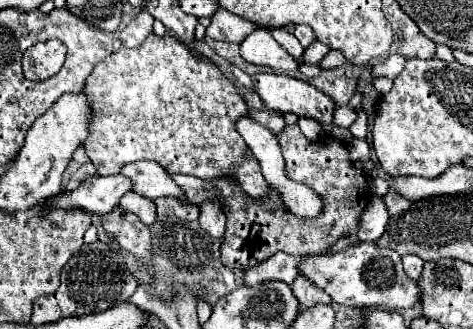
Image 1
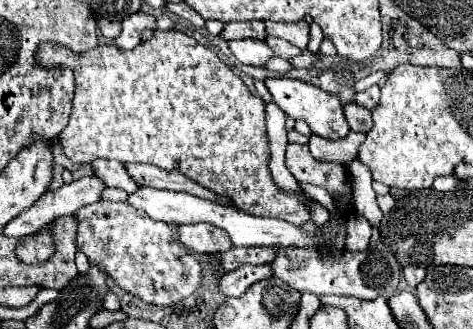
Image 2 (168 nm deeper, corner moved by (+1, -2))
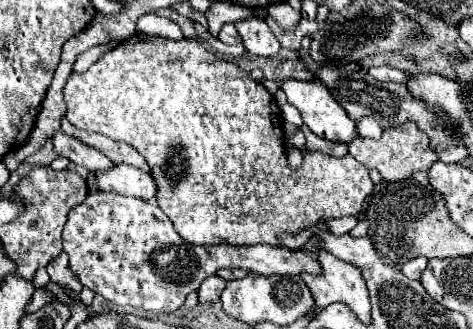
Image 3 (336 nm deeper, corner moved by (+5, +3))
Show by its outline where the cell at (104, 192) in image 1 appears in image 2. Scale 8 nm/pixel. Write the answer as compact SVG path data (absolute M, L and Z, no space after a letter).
M90 174L90 176L84 176L84 178L74 180L74 182L70 182L70 184L64 184L64 186L60 186L58 190L48 190L48 192L44 192L30 208L22 210L16 218L12 218L12 220L4 226L4 234L6 234L6 236L14 236L14 238L22 238L22 236L26 236L26 234L32 234L32 232L40 230L44 224L54 222L56 218L72 216L78 208L96 202L96 200L100 198L102 188L104 188L104 184L102 184L94 174Z

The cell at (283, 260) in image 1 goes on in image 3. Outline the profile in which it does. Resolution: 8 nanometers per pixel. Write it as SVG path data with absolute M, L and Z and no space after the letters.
M218 275L208 277L208 279L200 285L200 289L198 289L200 303L210 303L210 301L216 301L216 299L220 297L220 293L224 291L226 283L228 283L228 281L224 281L224 279L222 279L222 277L218 277Z

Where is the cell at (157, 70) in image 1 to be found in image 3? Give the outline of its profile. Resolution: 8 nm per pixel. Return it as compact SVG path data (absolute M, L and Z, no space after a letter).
M134 33L130 39L122 41L120 47L112 49L110 53L102 55L88 71L84 73L72 73L68 77L68 83L64 87L64 103L68 107L66 117L68 121L88 133L100 133L116 141L126 141L132 145L152 167L152 177L156 179L158 185L158 205L160 209L168 215L168 219L174 223L178 235L192 243L192 245L220 245L220 243L230 243L230 245L256 245L256 243L268 243L268 245L278 245L276 235L280 231L288 231L292 235L300 233L304 227L320 221L320 219L334 219L334 217L344 217L344 215L358 215L362 211L364 201L374 193L374 183L368 177L368 169L360 165L352 155L344 157L330 157L324 153L306 153L304 163L298 171L292 171L288 167L288 159L284 153L284 133L282 133L282 113L278 105L274 107L274 97L252 77L248 77L246 71L240 71L238 65L220 59L218 55L210 53L200 41L196 39L182 39L182 41L172 41L164 39L160 35L146 35L146 33Z

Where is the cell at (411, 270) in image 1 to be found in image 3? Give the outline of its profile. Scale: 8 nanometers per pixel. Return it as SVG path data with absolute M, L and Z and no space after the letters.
M416 257L416 259L410 259L402 265L402 273L408 277L408 279L420 279L422 271L426 269L426 263L428 259L426 257Z

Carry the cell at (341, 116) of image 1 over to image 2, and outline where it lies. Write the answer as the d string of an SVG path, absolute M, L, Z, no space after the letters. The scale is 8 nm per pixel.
M350 102L350 104L344 106L344 114L346 114L346 120L348 120L352 132L364 132L366 134L372 128L372 116L370 116L370 112L364 110L364 108L360 108L360 106L356 106L354 102Z

